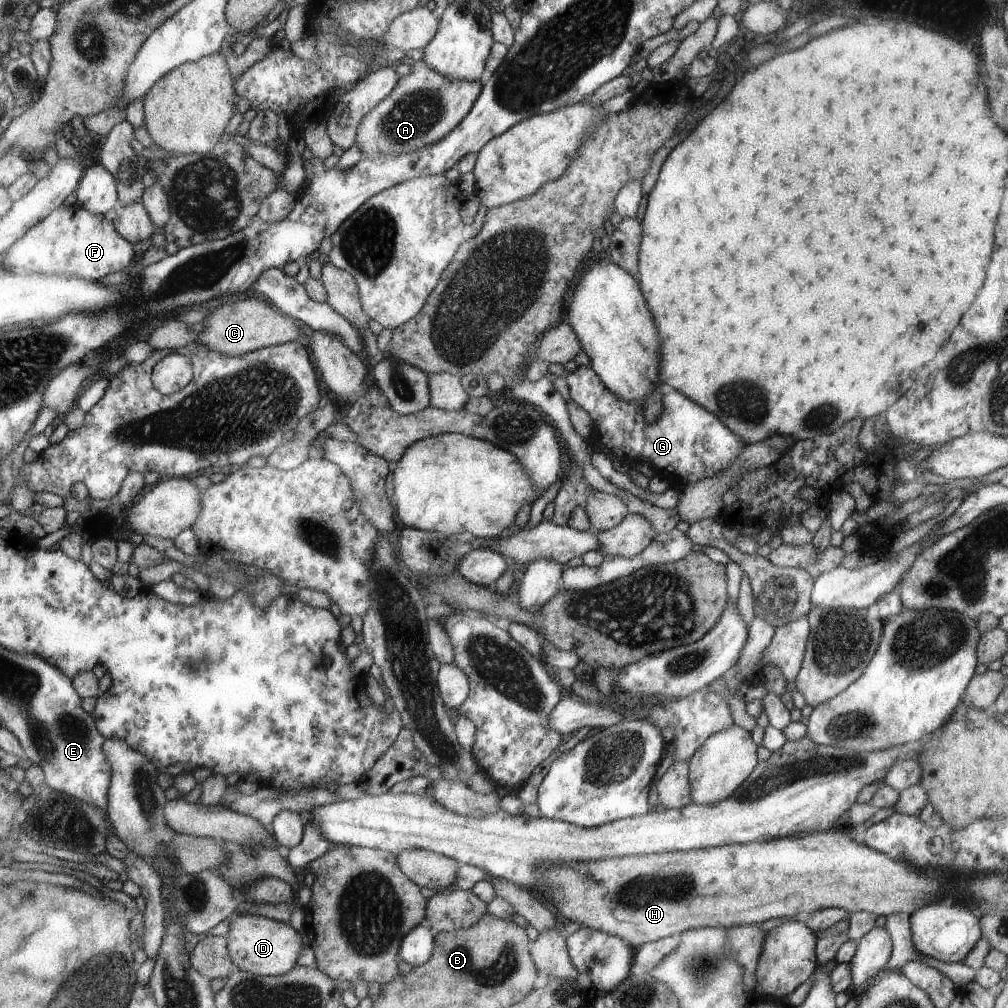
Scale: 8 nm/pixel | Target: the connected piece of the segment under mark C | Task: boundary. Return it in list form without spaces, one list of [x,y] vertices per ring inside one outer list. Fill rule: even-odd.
[[[246,298],[236,304],[221,304],[213,308],[209,318],[202,323],[206,324],[206,330],[197,334],[198,342],[226,356],[243,355],[256,349],[282,343],[294,343],[300,336],[300,326],[294,317],[290,318],[279,308],[274,308],[262,302],[262,299],[256,300],[256,298]]]

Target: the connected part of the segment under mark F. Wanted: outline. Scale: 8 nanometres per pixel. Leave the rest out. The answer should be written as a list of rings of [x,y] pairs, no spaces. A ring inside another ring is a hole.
[[[60,205],[53,210],[43,221],[36,226],[29,228],[29,231],[8,250],[6,258],[2,260],[3,266],[6,268],[17,268],[22,274],[32,274],[32,272],[40,272],[40,274],[62,274],[64,277],[78,277],[89,281],[97,281],[104,278],[106,274],[113,272],[123,272],[124,268],[130,264],[132,256],[134,256],[134,248],[130,248],[132,243],[119,235],[118,230],[114,230],[115,224],[110,220],[106,220],[104,215],[94,214],[85,208],[76,205],[64,206]]]

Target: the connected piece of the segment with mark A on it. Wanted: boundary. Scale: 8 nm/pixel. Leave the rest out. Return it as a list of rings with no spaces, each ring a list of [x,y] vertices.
[[[416,61],[410,74],[400,77],[398,86],[359,124],[355,145],[366,158],[380,153],[397,157],[436,144],[463,122],[480,96],[482,84],[445,77],[434,72],[425,61]]]

